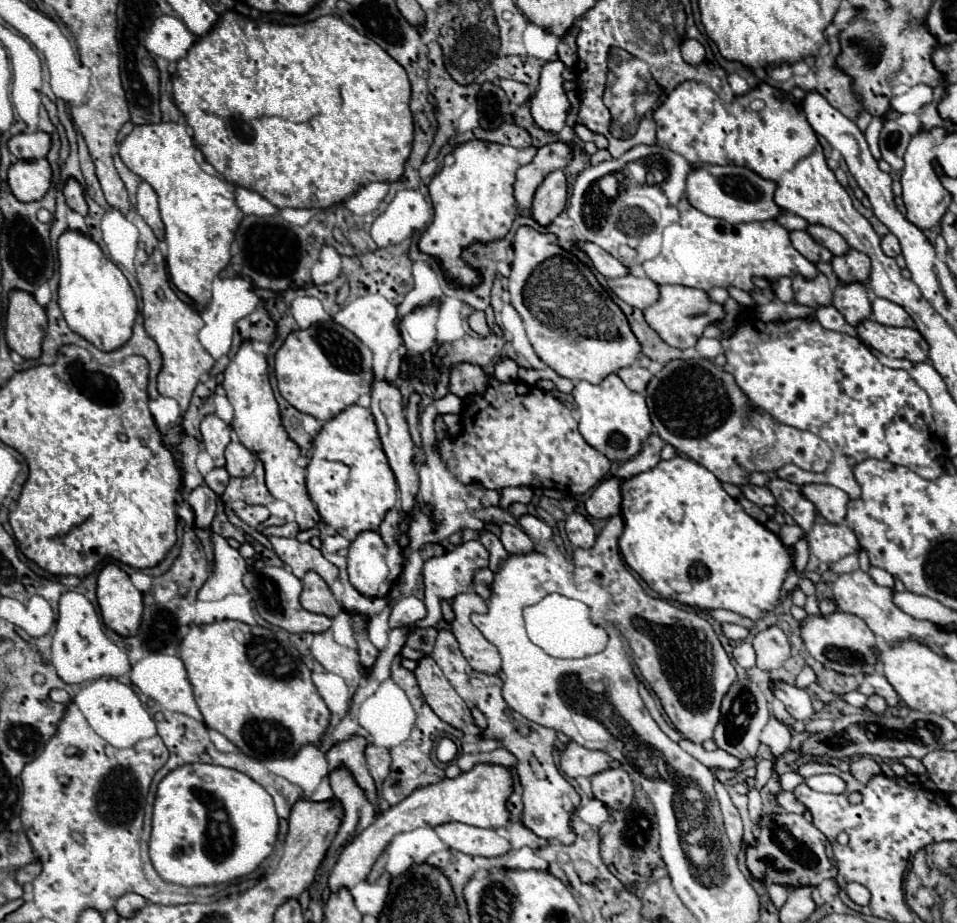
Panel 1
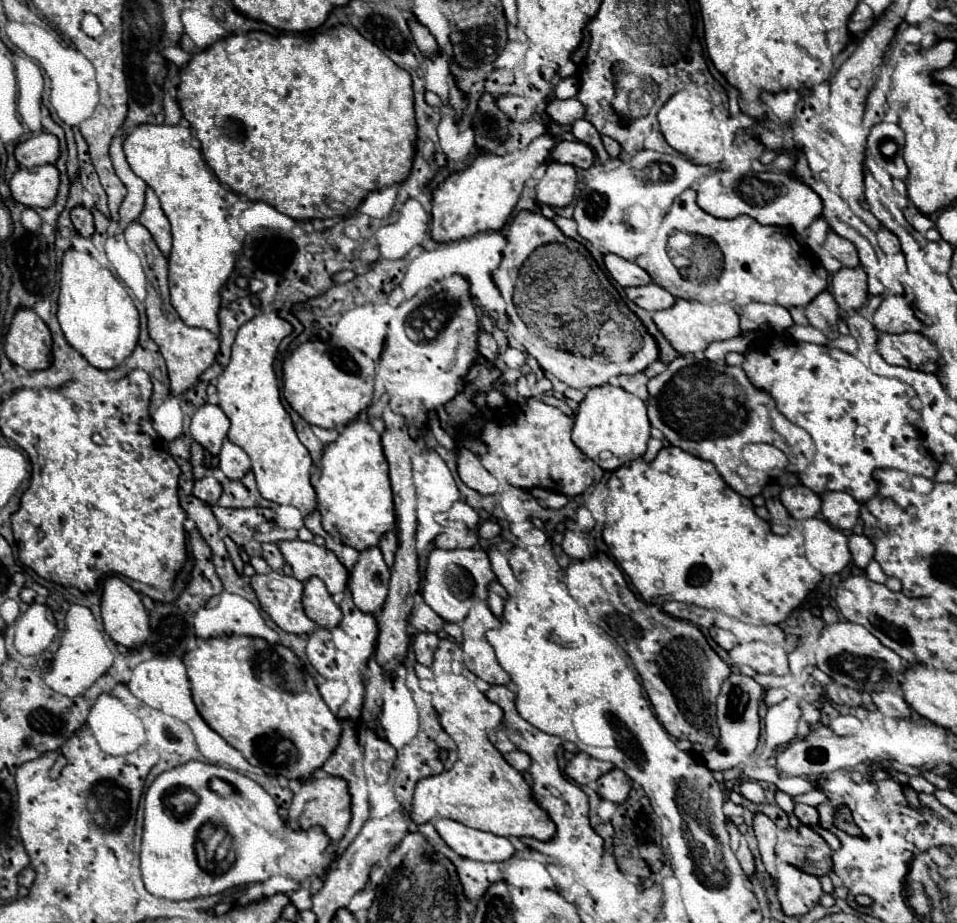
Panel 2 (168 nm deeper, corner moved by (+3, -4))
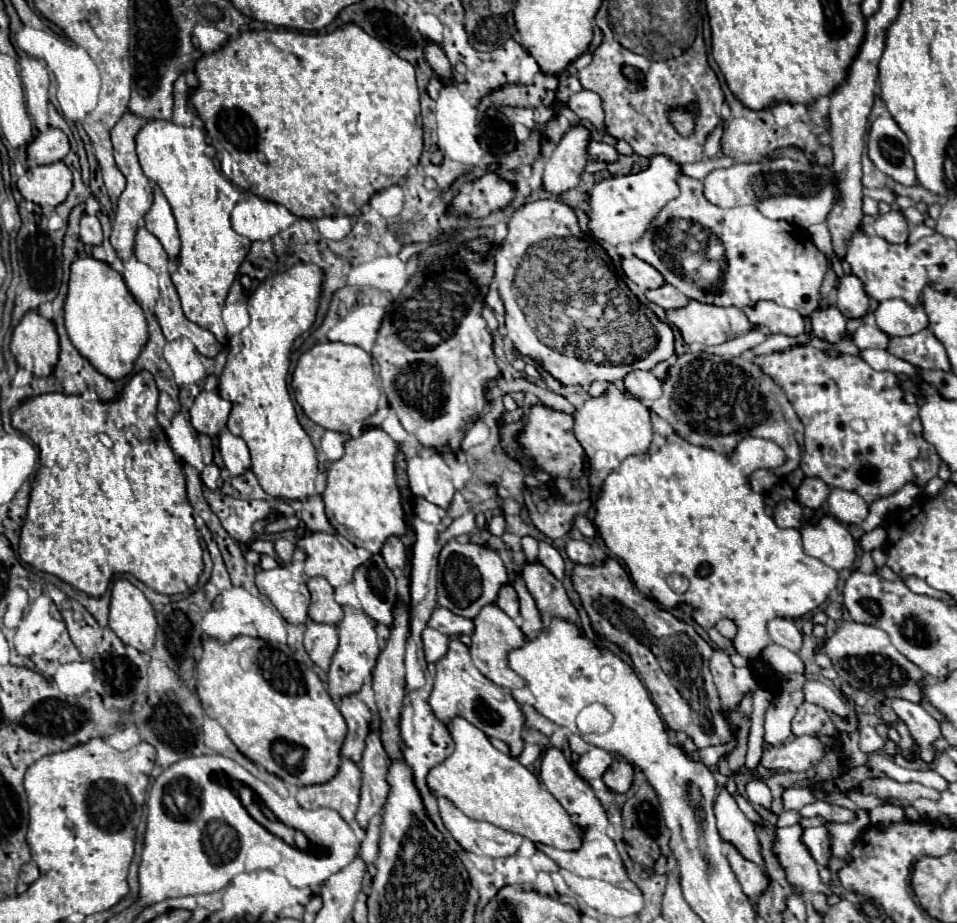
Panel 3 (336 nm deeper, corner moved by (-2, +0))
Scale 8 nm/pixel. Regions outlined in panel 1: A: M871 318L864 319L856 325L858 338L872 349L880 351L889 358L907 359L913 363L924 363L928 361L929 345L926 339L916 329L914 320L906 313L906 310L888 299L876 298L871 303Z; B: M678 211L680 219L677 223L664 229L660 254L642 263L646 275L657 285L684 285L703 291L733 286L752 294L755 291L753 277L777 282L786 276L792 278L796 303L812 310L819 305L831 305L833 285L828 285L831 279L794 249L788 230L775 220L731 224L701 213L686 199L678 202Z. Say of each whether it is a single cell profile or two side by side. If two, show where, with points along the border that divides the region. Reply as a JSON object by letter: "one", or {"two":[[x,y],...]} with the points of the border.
{"A":{"two":[[870,319],[881,324],[909,327]]},"B":{"two":[[818,271],[810,278],[802,274],[795,274],[790,277]]}}

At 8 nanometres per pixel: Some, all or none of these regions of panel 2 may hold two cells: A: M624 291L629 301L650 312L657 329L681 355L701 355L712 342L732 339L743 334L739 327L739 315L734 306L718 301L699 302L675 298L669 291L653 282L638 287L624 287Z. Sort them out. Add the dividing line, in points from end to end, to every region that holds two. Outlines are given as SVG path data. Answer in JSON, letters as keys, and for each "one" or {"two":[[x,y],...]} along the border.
{"A":{"two":[[676,298],[669,307],[650,312]]}}

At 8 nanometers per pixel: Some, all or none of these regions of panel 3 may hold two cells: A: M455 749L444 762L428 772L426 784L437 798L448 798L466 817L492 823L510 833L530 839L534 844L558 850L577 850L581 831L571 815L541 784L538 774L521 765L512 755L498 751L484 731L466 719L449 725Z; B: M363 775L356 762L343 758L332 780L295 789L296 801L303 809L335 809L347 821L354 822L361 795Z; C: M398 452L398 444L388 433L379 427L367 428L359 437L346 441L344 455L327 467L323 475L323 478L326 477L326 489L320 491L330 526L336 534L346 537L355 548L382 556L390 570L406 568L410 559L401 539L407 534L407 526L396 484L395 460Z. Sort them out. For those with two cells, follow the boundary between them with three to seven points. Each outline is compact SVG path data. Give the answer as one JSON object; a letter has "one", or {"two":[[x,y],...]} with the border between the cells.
{"A":"one","B":"one","C":{"two":[[401,537],[392,535],[381,546],[378,551],[379,554]]}}

